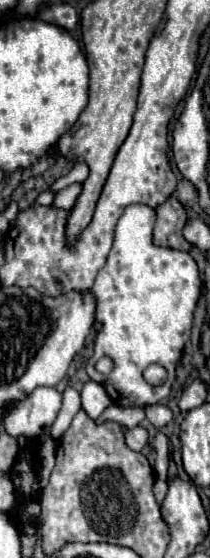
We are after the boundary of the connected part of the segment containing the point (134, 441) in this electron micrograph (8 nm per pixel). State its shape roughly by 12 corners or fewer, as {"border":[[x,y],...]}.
{"border":[[135,427],[125,433],[125,443],[133,451],[147,445],[147,431]]}

